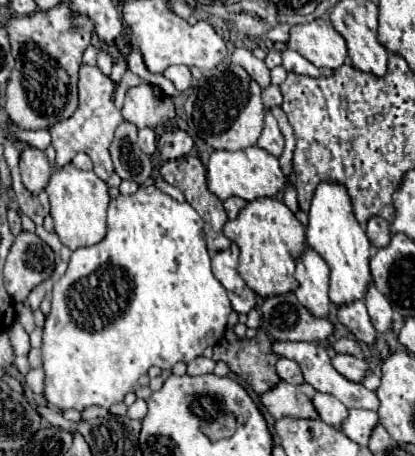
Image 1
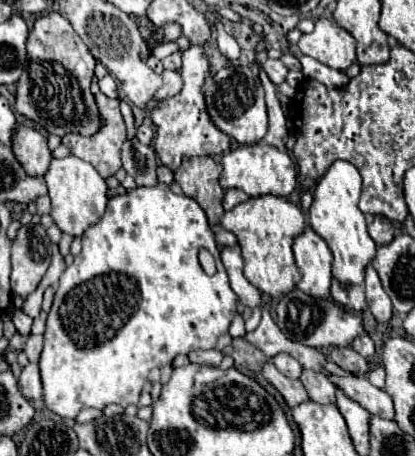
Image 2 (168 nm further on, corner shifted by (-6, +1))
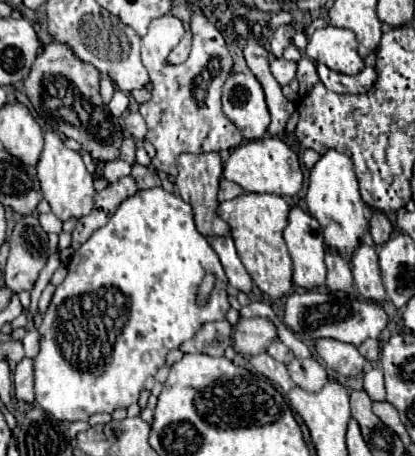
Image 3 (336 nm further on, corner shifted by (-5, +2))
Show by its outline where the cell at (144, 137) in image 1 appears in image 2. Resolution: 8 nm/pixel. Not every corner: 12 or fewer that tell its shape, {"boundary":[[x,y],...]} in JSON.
{"boundary":[[148,116],[138,126],[136,138],[142,144],[152,144],[154,124]]}

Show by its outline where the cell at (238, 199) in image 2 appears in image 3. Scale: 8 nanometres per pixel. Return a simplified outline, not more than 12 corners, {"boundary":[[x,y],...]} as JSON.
{"boundary":[[221,179],[219,201],[235,199],[245,191],[227,179]]}

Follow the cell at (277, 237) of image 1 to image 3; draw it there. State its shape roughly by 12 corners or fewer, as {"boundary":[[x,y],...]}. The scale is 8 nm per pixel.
{"boundary":[[245,193],[219,203],[237,255],[269,297],[291,291],[289,205]]}

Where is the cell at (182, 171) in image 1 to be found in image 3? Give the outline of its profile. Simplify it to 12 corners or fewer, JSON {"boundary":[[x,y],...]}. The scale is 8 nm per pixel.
{"boundary":[[181,153],[175,185],[197,231],[229,235],[217,215],[219,153]]}

